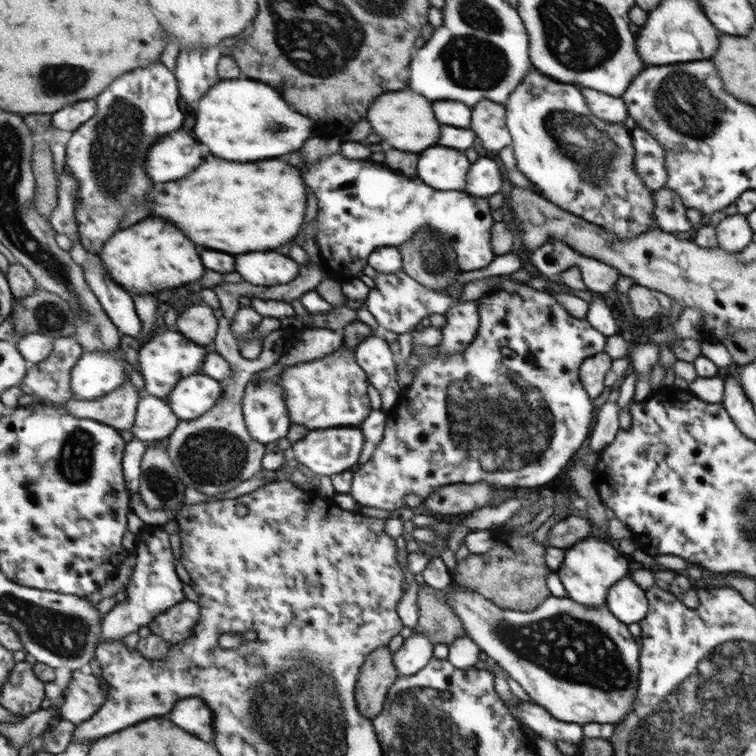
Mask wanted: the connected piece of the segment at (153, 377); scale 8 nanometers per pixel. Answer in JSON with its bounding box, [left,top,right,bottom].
[138,330,209,401]

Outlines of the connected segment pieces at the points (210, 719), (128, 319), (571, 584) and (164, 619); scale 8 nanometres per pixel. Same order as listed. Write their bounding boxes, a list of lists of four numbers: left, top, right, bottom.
[[167,697,214,742],[84,260,143,338],[556,536,627,606],[149,599,201,645]]

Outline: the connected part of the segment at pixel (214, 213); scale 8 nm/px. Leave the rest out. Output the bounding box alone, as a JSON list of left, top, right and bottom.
[147,156,307,254]

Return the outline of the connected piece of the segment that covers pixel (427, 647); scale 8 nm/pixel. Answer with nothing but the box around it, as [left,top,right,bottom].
[393,633,433,676]

